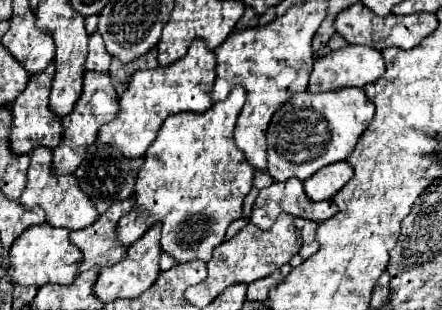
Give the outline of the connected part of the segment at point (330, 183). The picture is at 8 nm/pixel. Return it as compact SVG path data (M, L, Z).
M348 161L330 165L303 182L304 191L312 201L332 199L352 179L352 167Z

